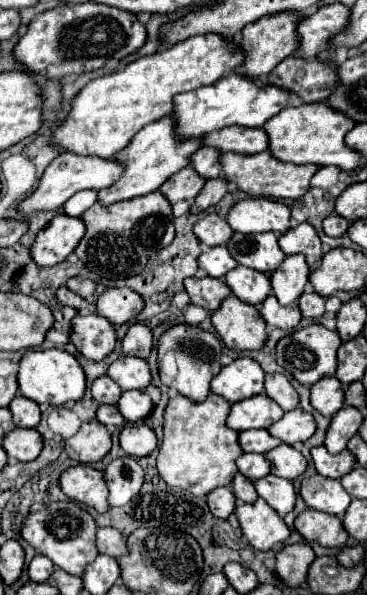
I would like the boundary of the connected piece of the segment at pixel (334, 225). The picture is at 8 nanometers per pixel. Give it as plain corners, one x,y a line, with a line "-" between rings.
329,215
323,221
323,231
329,237
341,237
341,235
345,235
347,227
349,227
349,221
343,219
343,217
339,217
339,215

